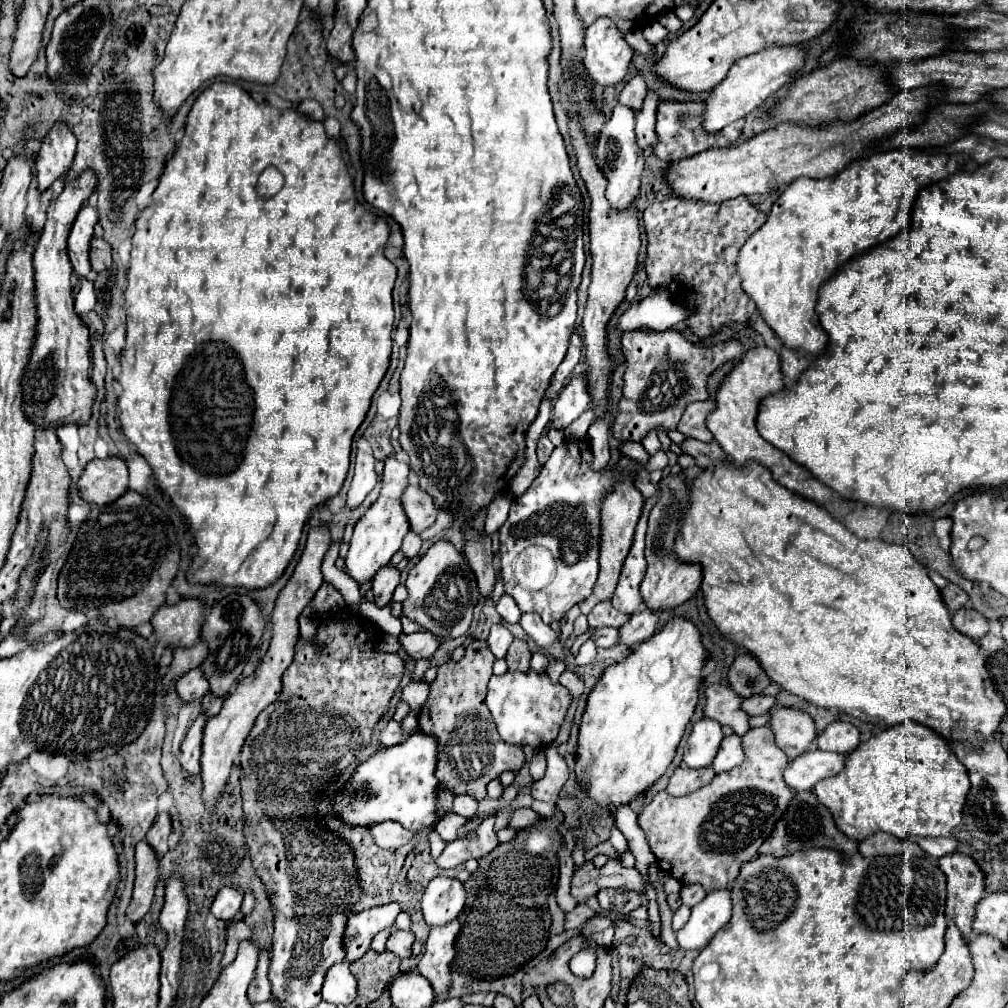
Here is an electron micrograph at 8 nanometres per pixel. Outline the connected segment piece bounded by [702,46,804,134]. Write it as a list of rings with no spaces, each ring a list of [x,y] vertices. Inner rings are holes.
[[[796,46],[790,48],[768,48],[766,52],[758,52],[754,56],[742,58],[738,60],[730,72],[726,74],[726,78],[712,88],[710,96],[704,102],[704,116],[702,116],[702,130],[704,132],[718,132],[724,126],[744,118],[746,114],[750,114],[752,110],[756,110],[758,106],[762,106],[762,102],[776,94],[782,86],[786,86],[790,82],[790,78],[802,70],[804,66],[804,50],[798,50]]]

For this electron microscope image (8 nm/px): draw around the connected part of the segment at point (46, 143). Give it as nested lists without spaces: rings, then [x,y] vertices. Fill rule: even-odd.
[[[58,120],[42,140],[42,146],[34,158],[36,180],[42,192],[50,188],[50,184],[56,178],[68,172],[74,160],[74,152],[76,152],[76,136],[72,134],[66,122]]]

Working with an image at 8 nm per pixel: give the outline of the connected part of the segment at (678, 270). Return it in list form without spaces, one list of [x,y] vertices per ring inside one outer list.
[[[674,196],[664,202],[654,202],[644,210],[644,228],[648,236],[644,270],[648,274],[648,284],[652,290],[670,288],[675,302],[686,300],[684,308],[692,310],[686,318],[686,326],[700,340],[720,332],[728,322],[752,322],[756,306],[740,288],[736,260],[742,244],[766,222],[766,218],[768,216],[754,208],[748,198],[704,204]]]

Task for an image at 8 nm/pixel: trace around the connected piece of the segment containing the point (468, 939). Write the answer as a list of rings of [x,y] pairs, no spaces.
[[[550,828],[550,838],[552,838],[552,846],[548,850],[544,850],[542,854],[534,856],[526,846],[528,830],[520,830],[514,840],[510,840],[508,844],[496,846],[490,854],[486,854],[482,860],[478,860],[478,864],[480,864],[478,870],[464,884],[466,904],[458,916],[460,932],[456,936],[456,958],[452,962],[452,972],[458,982],[456,988],[462,990],[462,996],[472,994],[476,990],[494,988],[496,994],[510,996],[516,1006],[522,1002],[520,1000],[520,994],[522,994],[520,980],[526,974],[526,966],[530,960],[534,960],[546,948],[546,930],[550,926],[550,912],[546,908],[546,896],[550,892],[546,892],[546,890],[548,890],[548,884],[552,884],[552,880],[558,880],[556,846],[562,844],[562,838],[556,828],[554,830]]]

